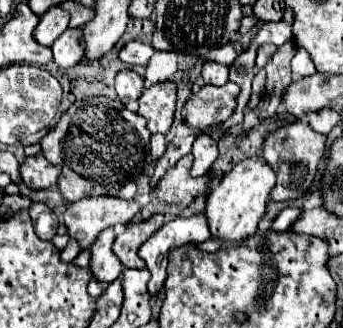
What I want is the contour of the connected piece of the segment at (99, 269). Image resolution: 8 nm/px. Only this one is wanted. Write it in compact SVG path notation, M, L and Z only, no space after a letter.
M108 227L98 235L96 243L90 247L90 271L98 283L112 283L122 273L122 265L112 253L112 243L114 231L112 227Z

